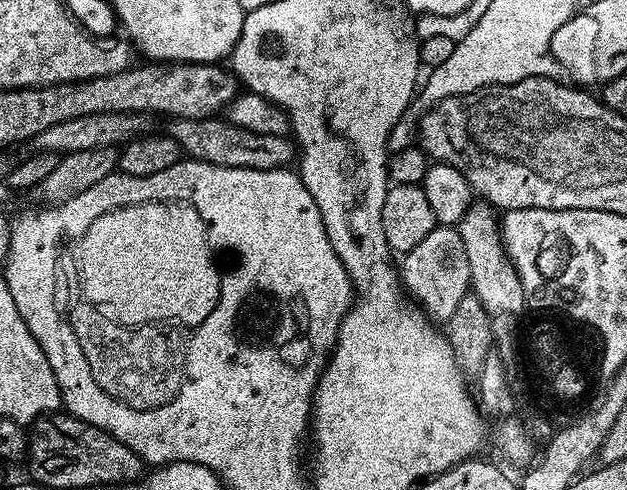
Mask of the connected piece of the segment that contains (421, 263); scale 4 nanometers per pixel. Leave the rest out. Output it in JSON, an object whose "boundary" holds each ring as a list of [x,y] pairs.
{"boundary":[[[456,226],[433,227],[431,233],[427,233],[427,237],[419,241],[419,245],[415,245],[415,249],[404,252],[400,259],[401,286],[430,320],[447,321],[451,313],[459,309],[459,301],[463,301],[463,297],[470,294],[471,269],[467,265],[467,249],[463,249],[463,237],[459,237]]]}

